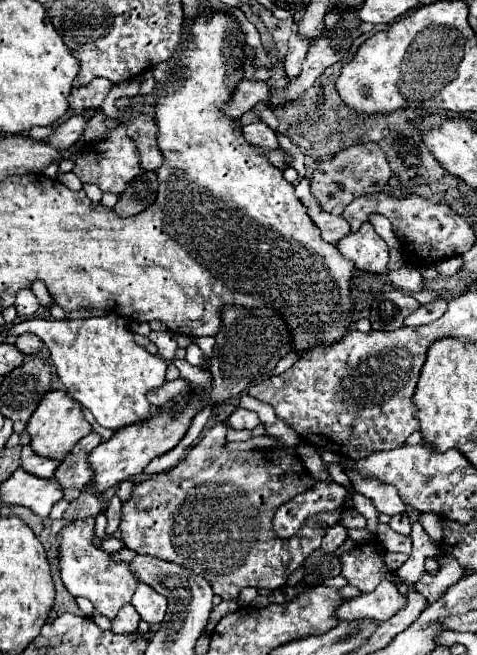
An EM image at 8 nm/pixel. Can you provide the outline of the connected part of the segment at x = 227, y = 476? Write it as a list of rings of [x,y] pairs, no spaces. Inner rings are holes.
[[[219,422],[201,438],[199,444],[195,444],[187,452],[189,456],[183,462],[179,462],[175,468],[163,474],[155,474],[137,484],[131,498],[123,502],[119,530],[129,550],[181,564],[193,570],[195,574],[205,576],[211,582],[213,592],[219,594],[223,600],[237,600],[239,592],[247,586],[255,588],[283,586],[287,576],[295,572],[313,550],[319,548],[321,538],[325,534],[323,526],[337,524],[341,510],[309,518],[305,526],[291,538],[285,540],[277,538],[271,530],[273,514],[283,502],[311,488],[315,482],[313,476],[295,454],[289,454],[283,448],[271,448],[265,452],[261,450],[231,452],[225,446],[227,446],[227,424]]]

